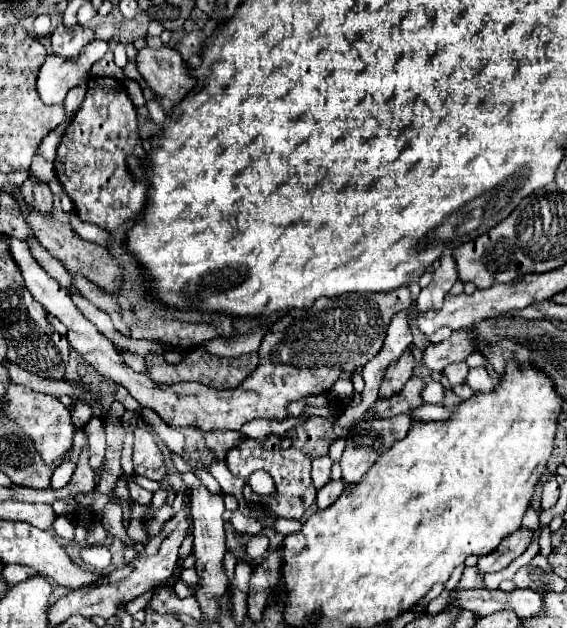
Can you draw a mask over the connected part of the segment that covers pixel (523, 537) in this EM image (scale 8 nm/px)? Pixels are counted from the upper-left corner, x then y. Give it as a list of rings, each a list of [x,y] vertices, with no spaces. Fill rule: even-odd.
[[[518,529],[516,533],[512,533],[512,537],[506,537],[500,543],[500,549],[496,549],[496,553],[490,553],[488,557],[478,559],[478,565],[476,565],[478,575],[484,579],[486,573],[496,573],[496,571],[508,567],[516,557],[520,557],[526,551],[526,547],[532,541],[532,535],[534,535],[534,531]]]

